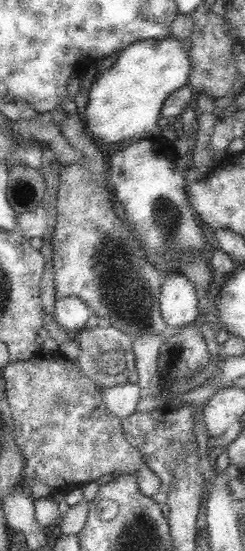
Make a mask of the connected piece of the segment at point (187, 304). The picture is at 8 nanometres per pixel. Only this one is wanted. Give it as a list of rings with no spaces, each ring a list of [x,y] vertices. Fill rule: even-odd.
[[[171,274],[163,282],[158,298],[160,314],[169,328],[177,328],[194,323],[200,314],[197,304],[197,289],[188,276]]]

